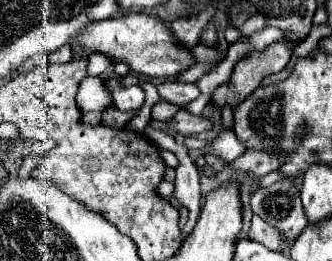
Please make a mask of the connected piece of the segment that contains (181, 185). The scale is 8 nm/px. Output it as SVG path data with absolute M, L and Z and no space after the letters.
M185 147L181 149L175 149L173 151L179 159L179 165L177 165L177 177L175 177L175 191L173 191L173 197L189 209L189 221L187 225L183 227L183 239L193 231L195 227L195 221L199 217L199 211L201 211L201 189L199 189L199 173L197 173L197 167L195 163L191 161L189 157L189 151Z

